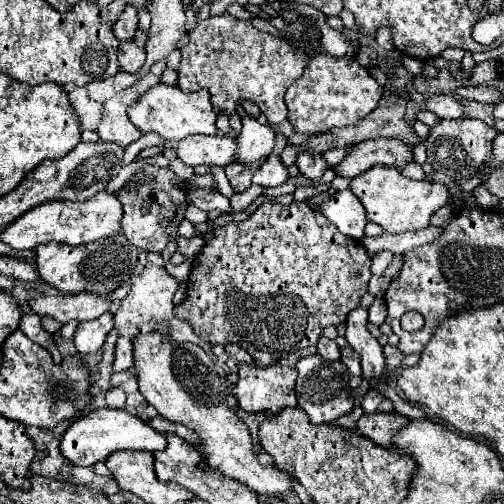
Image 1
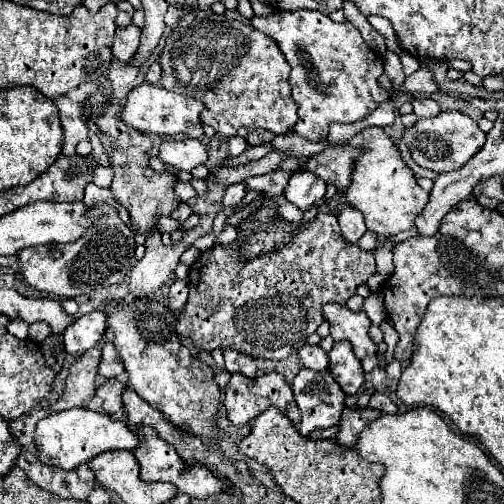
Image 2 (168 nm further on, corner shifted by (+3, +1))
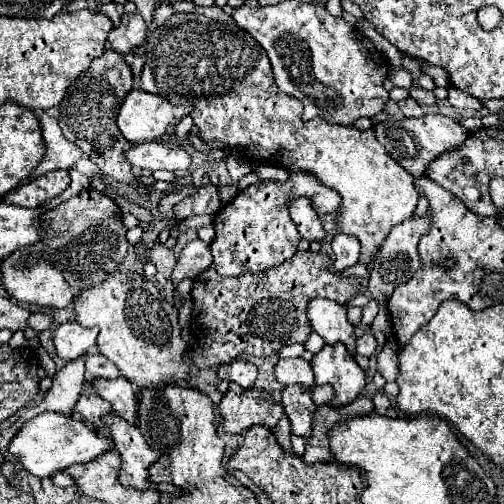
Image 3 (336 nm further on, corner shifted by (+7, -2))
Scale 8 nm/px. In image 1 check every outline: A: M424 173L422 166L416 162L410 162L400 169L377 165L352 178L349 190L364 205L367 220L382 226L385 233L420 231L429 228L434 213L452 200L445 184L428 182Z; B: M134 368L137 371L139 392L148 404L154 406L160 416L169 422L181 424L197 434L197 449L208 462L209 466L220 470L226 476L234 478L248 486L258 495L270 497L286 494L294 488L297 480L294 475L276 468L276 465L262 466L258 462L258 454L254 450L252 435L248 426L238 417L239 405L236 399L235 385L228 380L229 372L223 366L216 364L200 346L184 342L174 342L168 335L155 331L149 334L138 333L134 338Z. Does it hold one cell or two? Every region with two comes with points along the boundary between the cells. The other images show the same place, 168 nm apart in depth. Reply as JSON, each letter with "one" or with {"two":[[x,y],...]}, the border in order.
{"A":{"two":[[399,169],[402,174],[406,174],[409,177],[424,179]]},"B":"one"}

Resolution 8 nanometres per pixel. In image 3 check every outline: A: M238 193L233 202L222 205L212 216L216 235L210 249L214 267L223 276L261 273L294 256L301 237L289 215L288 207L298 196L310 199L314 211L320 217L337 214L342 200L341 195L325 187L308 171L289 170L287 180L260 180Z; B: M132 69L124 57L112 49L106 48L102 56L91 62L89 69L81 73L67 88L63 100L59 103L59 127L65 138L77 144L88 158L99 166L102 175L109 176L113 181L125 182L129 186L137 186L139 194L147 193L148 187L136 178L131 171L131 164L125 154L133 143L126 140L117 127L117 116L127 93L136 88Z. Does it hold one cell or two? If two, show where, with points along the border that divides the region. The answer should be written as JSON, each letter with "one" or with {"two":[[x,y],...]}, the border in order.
{"A":"one","B":"one"}

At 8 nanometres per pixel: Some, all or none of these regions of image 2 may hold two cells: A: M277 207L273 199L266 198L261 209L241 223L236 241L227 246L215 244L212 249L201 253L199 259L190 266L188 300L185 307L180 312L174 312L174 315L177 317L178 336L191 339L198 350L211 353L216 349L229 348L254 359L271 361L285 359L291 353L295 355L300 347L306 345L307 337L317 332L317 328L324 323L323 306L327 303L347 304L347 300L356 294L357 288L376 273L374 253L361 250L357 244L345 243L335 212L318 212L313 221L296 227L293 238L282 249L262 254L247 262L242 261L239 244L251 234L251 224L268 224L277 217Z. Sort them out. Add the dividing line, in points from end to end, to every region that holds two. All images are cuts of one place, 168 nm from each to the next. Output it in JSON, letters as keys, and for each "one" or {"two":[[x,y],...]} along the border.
{"A":"one"}

